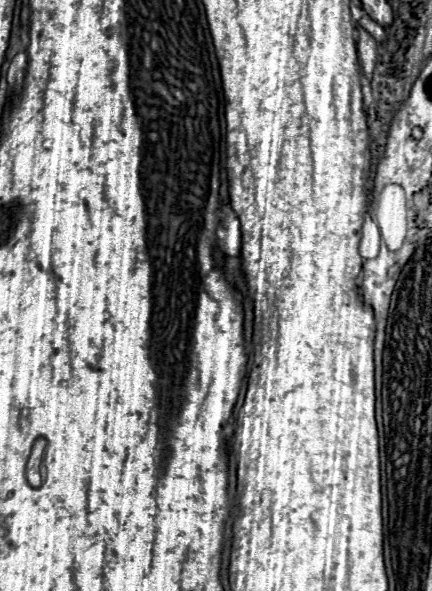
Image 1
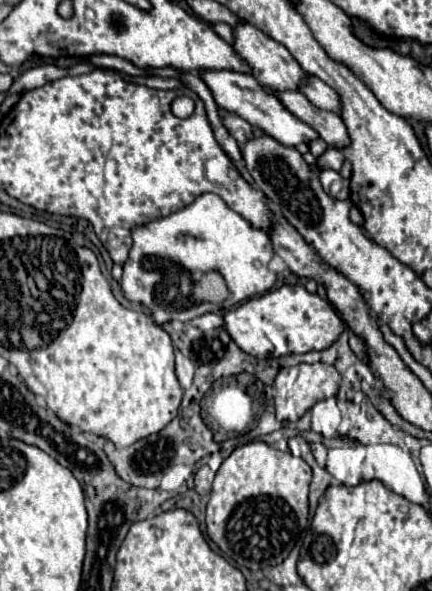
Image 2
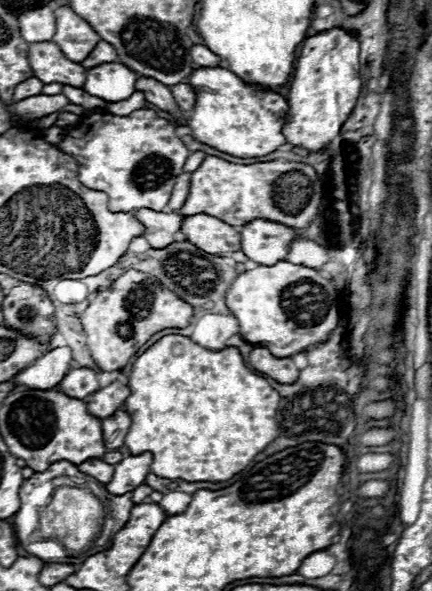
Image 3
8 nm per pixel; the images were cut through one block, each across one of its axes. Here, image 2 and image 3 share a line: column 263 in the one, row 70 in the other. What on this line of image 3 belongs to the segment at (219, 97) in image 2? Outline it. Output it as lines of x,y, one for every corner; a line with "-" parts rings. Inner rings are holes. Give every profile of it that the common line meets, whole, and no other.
106,62
104,66
94,66
86,70
84,90
106,102
118,102
134,94
136,74
120,62

